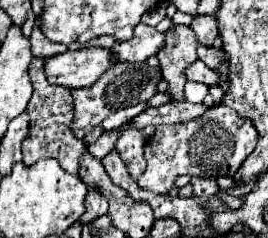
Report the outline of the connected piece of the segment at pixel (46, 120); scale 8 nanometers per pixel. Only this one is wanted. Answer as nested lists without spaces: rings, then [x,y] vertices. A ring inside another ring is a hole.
[[[36,57],[30,63],[28,75],[30,75],[30,81],[34,85],[34,95],[32,95],[32,99],[28,101],[28,107],[26,107],[26,113],[30,117],[30,127],[28,127],[28,137],[22,143],[22,157],[24,157],[22,163],[30,167],[38,159],[54,157],[66,173],[78,175],[80,157],[86,153],[86,143],[82,139],[78,139],[70,129],[70,123],[72,123],[72,93],[70,93],[68,87],[50,85],[46,81],[44,59],[40,59],[40,57]]]

